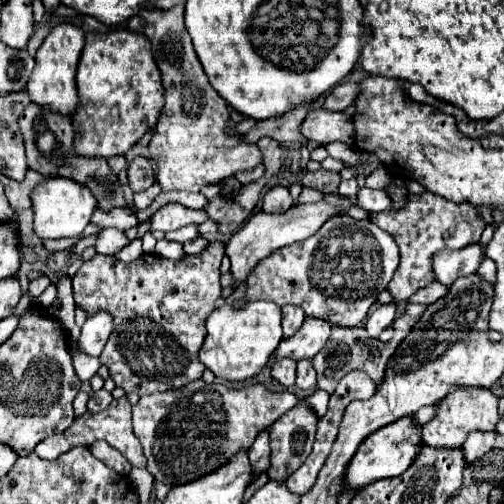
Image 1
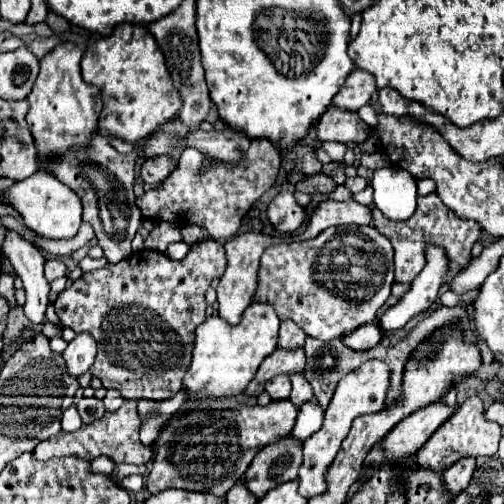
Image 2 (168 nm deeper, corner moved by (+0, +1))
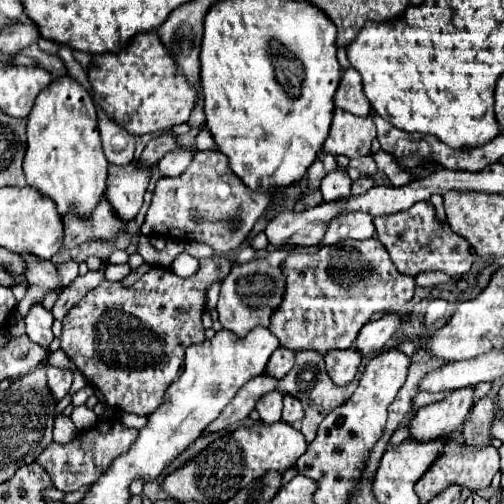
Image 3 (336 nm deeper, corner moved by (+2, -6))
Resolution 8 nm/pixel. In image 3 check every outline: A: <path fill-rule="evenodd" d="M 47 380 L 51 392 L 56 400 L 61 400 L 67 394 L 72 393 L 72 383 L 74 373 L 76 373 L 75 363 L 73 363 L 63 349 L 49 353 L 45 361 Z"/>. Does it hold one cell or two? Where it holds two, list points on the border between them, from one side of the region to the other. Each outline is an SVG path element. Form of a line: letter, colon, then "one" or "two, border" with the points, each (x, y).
A: two, border (46, 363), (72, 368), (75, 371)

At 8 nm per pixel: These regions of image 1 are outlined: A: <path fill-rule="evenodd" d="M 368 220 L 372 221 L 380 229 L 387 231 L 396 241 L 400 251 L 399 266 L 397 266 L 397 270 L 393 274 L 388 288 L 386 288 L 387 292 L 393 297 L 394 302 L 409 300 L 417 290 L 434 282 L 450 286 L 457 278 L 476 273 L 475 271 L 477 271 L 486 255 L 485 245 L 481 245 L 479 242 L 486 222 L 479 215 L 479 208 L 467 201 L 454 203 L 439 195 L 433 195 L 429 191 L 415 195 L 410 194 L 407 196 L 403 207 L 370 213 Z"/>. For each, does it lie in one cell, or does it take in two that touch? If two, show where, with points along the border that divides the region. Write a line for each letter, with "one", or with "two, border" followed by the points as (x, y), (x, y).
A: two, border (478, 242), (458, 249), (445, 248), (438, 251), (432, 257), (433, 277), (436, 281)

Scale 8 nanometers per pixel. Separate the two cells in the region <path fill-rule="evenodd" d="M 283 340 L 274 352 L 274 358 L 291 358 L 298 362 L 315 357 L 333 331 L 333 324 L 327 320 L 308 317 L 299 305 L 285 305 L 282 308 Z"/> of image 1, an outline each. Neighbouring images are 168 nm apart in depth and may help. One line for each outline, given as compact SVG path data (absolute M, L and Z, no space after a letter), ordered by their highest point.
M285 305L282 308L282 330L283 337L288 338L295 335L305 322L305 312L299 305Z
M306 316L305 322L295 335L281 340L274 352L274 358L287 357L298 362L315 357L326 345L332 331L333 324L327 320Z

